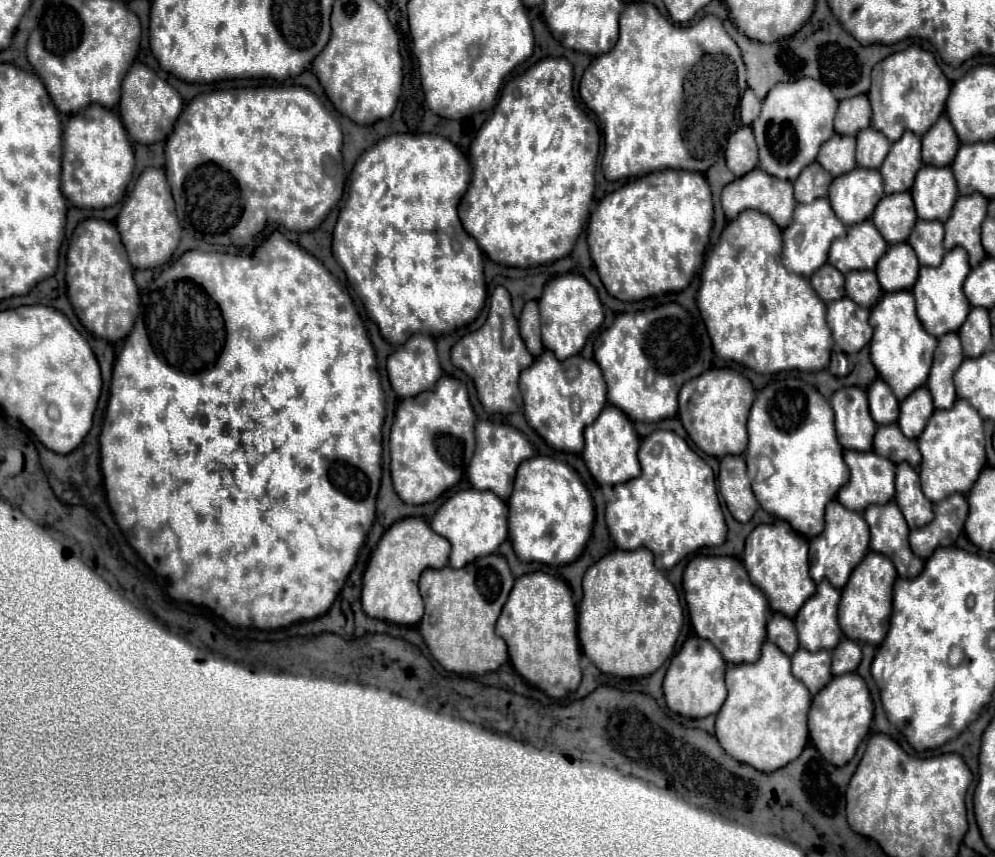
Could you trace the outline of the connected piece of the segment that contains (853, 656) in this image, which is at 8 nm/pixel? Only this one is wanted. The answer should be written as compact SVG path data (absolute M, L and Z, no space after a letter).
M842 639L838 643L838 647L832 651L832 657L834 657L834 665L832 665L834 675L852 673L852 671L856 671L856 667L862 661L862 649L856 641Z

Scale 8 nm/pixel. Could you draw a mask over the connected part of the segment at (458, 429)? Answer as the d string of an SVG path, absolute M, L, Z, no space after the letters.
M450 375L440 377L436 391L420 393L398 403L390 431L390 471L394 489L404 503L422 505L434 501L462 479L474 453L475 423L466 385Z

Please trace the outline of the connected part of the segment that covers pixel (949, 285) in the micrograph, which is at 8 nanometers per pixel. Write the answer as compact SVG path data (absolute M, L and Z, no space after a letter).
M952 249L944 255L940 267L920 267L920 277L912 289L918 305L918 317L922 317L922 325L926 325L928 333L934 337L942 337L950 331L958 331L962 321L966 321L966 313L970 311L970 303L962 291L962 283L970 273L966 249Z

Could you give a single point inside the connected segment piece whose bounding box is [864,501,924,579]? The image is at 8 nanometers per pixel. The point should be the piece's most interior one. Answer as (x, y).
(889, 533)

